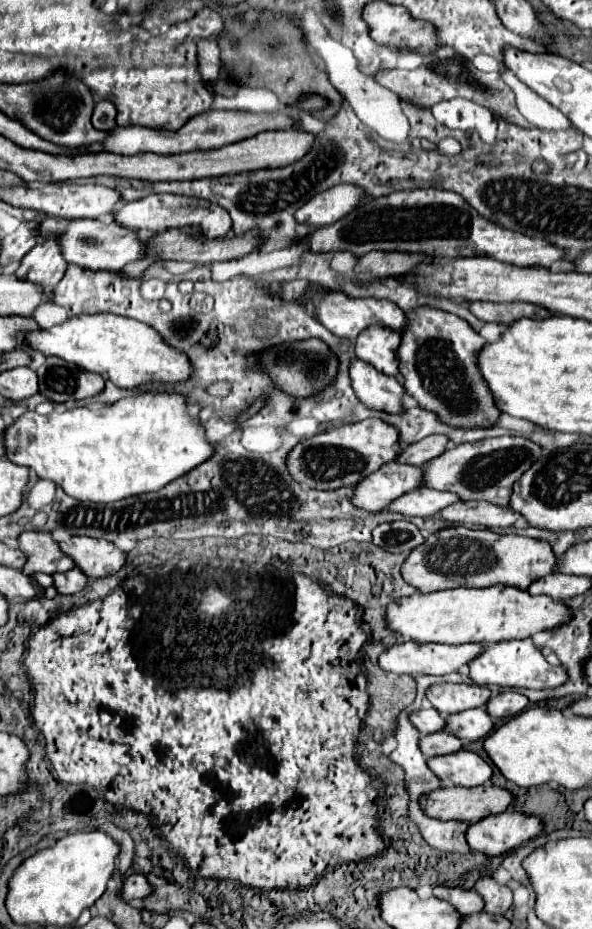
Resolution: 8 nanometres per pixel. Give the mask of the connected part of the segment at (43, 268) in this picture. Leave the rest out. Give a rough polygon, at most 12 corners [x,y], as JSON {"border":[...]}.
{"border":[[49,237],[21,259],[15,275],[53,289],[67,261]]}

